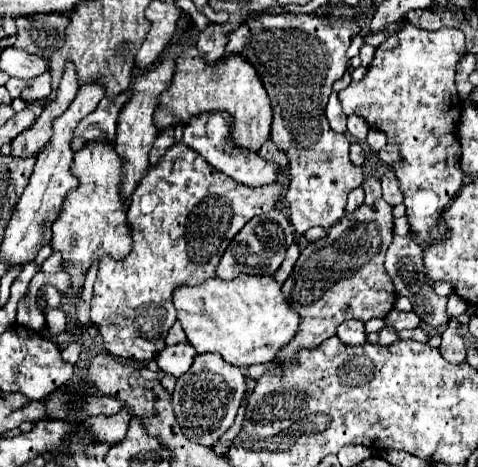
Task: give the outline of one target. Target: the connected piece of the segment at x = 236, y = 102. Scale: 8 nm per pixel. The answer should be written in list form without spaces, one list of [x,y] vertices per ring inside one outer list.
[[[188,48],[178,56],[170,90],[164,94],[164,98],[160,98],[154,124],[158,132],[162,132],[170,126],[188,124],[192,116],[202,112],[228,112],[232,116],[230,140],[234,146],[258,152],[260,146],[270,138],[272,108],[266,90],[256,70],[252,70],[252,66],[248,66],[248,62],[244,62],[240,56],[222,58],[214,66],[208,66],[198,56],[196,48]]]

